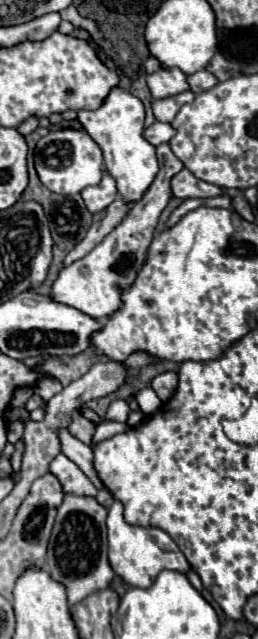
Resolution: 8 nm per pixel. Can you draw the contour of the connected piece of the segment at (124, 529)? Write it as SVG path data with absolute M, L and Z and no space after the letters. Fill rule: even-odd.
M113 501L109 507L109 517L107 517L107 529L109 529L109 561L113 571L133 587L151 587L155 583L155 575L163 569L173 569L179 573L189 571L189 563L179 551L177 543L161 529L157 527L139 527L139 525L129 525L123 519L123 505L121 501Z

